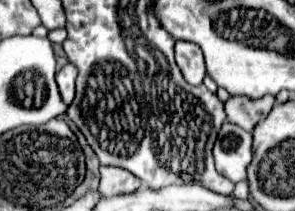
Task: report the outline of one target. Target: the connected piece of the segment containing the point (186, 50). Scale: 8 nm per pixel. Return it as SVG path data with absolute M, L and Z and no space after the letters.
M176 41L176 63L178 63L184 79L190 85L202 83L202 79L206 75L206 67L204 67L200 47L196 47L190 41Z

